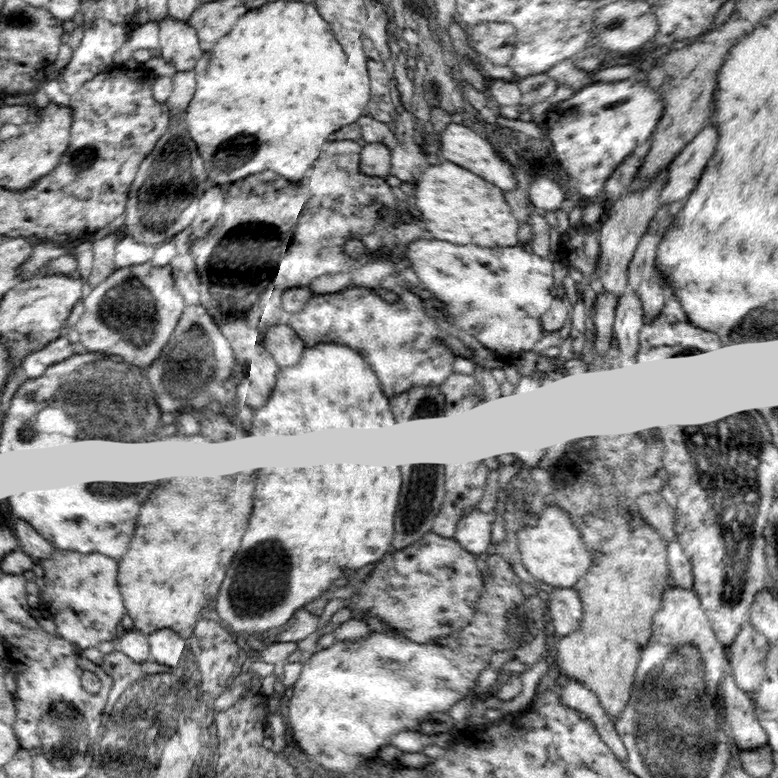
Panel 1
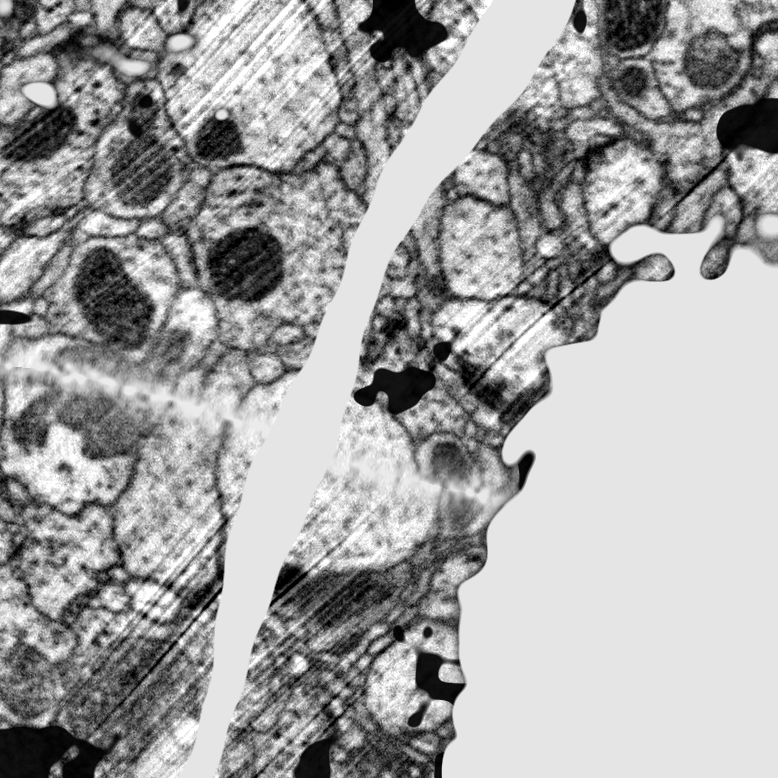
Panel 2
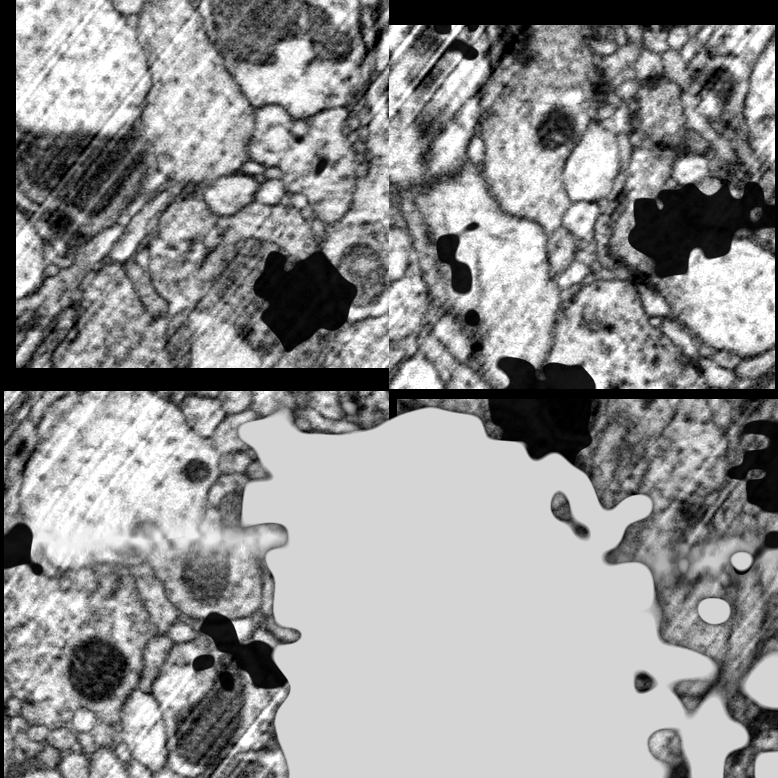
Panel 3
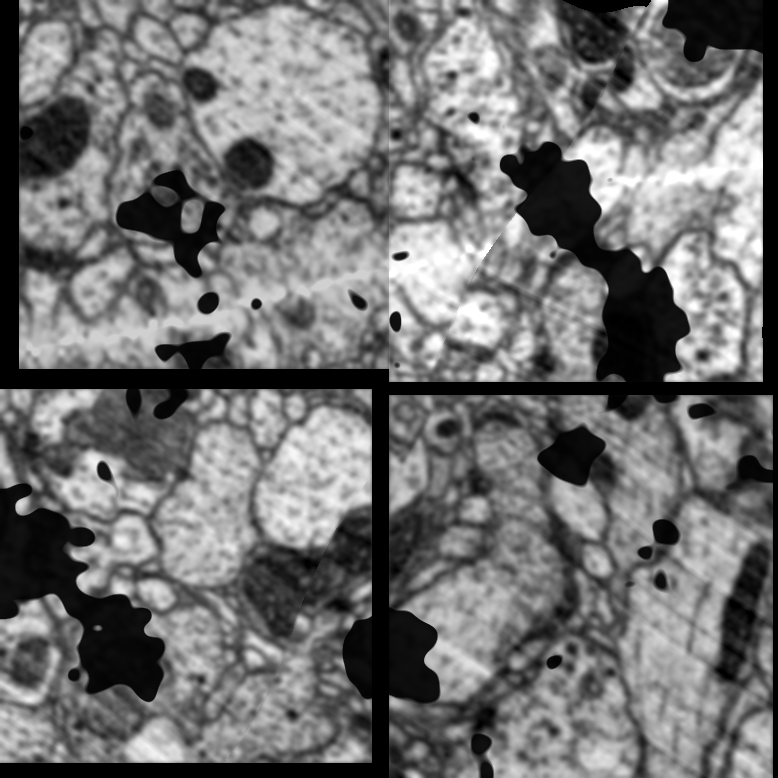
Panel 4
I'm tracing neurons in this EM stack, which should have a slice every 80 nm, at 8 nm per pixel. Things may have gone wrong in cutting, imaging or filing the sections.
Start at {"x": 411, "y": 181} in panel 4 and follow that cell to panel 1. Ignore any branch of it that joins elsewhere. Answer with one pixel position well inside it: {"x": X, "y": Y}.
{"x": 466, "y": 148}

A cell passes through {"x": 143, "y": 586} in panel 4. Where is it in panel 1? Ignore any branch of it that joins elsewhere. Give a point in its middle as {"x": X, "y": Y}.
{"x": 167, "y": 647}

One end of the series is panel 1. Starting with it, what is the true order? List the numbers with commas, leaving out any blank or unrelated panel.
1, 2, 3, 4

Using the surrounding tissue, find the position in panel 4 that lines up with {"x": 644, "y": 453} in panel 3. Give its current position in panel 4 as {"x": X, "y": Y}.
{"x": 518, "y": 78}

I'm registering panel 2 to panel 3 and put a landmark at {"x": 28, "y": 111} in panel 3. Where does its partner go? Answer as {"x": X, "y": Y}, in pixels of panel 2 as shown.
{"x": 399, "y": 534}

